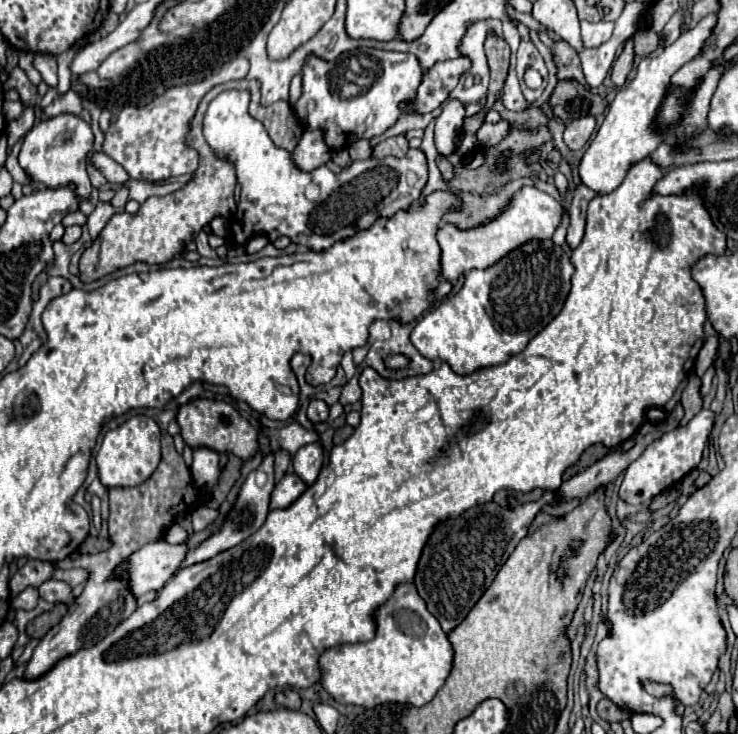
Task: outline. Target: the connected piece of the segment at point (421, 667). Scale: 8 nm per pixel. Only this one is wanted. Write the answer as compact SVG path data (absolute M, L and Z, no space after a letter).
M400 584L394 596L376 610L376 638L370 642L328 648L320 658L324 690L342 704L374 708L386 702L428 704L450 674L454 650L440 622L426 610L414 584Z

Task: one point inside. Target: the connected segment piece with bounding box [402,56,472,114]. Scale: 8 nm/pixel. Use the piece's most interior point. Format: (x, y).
(441, 79)

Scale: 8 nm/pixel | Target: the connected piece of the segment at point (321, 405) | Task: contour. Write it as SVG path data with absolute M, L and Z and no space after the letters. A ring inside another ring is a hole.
M312 398L312 400L310 400L308 418L310 418L314 424L324 422L324 420L328 418L328 412L330 412L330 408L328 408L328 404L326 404L324 400L318 400L318 398Z

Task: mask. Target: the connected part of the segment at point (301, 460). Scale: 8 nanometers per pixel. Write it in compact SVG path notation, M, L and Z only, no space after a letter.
M308 444L302 446L294 456L292 456L292 466L294 472L298 474L298 478L302 478L302 482L306 482L308 486L316 482L320 468L322 468L322 448L320 444Z

